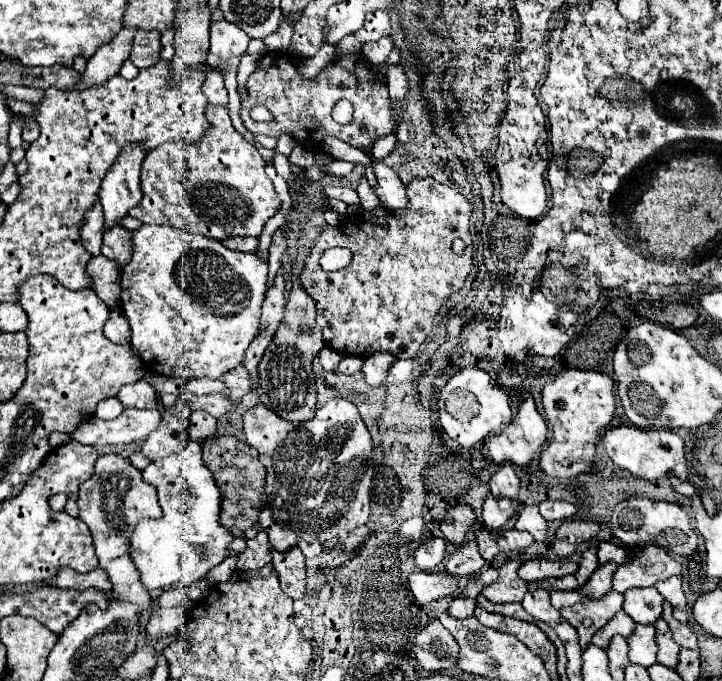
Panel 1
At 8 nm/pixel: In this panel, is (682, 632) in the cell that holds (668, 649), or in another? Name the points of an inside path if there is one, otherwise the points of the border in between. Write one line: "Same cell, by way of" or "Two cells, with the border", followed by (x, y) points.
Two cells, with the border (662, 618), (665, 619), (665, 621), (667, 621), (670, 632), (672, 633), (673, 639), (675, 640), (675, 643), (678, 643), (682, 648)

